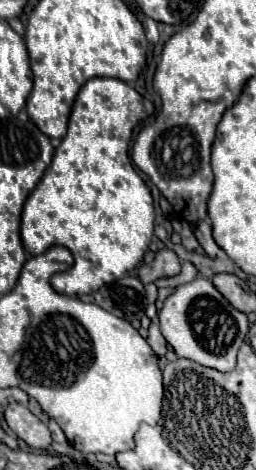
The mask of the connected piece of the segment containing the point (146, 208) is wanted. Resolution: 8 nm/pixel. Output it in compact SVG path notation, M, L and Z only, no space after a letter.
M97 77L81 87L67 135L21 215L21 239L29 255L63 245L75 257L71 271L51 277L57 293L71 297L93 293L141 263L153 237L155 213L151 191L133 169L127 149L133 127L149 115L151 107L147 109L145 99L125 81Z

